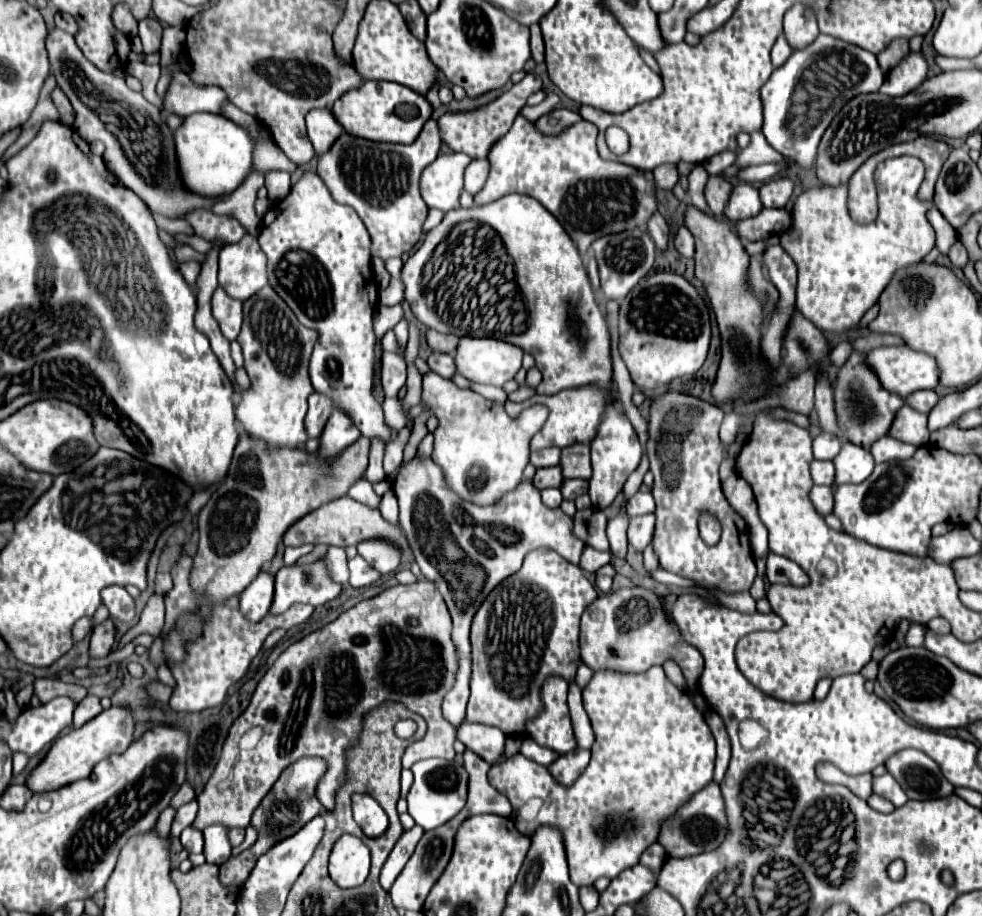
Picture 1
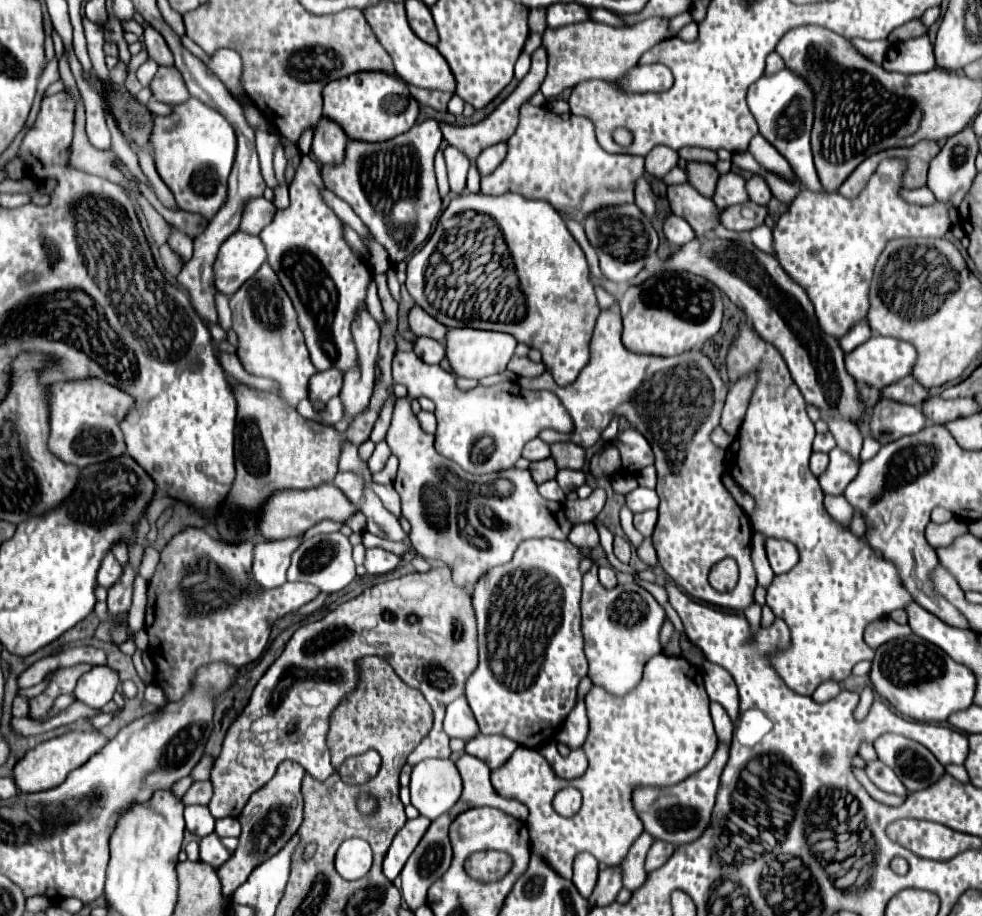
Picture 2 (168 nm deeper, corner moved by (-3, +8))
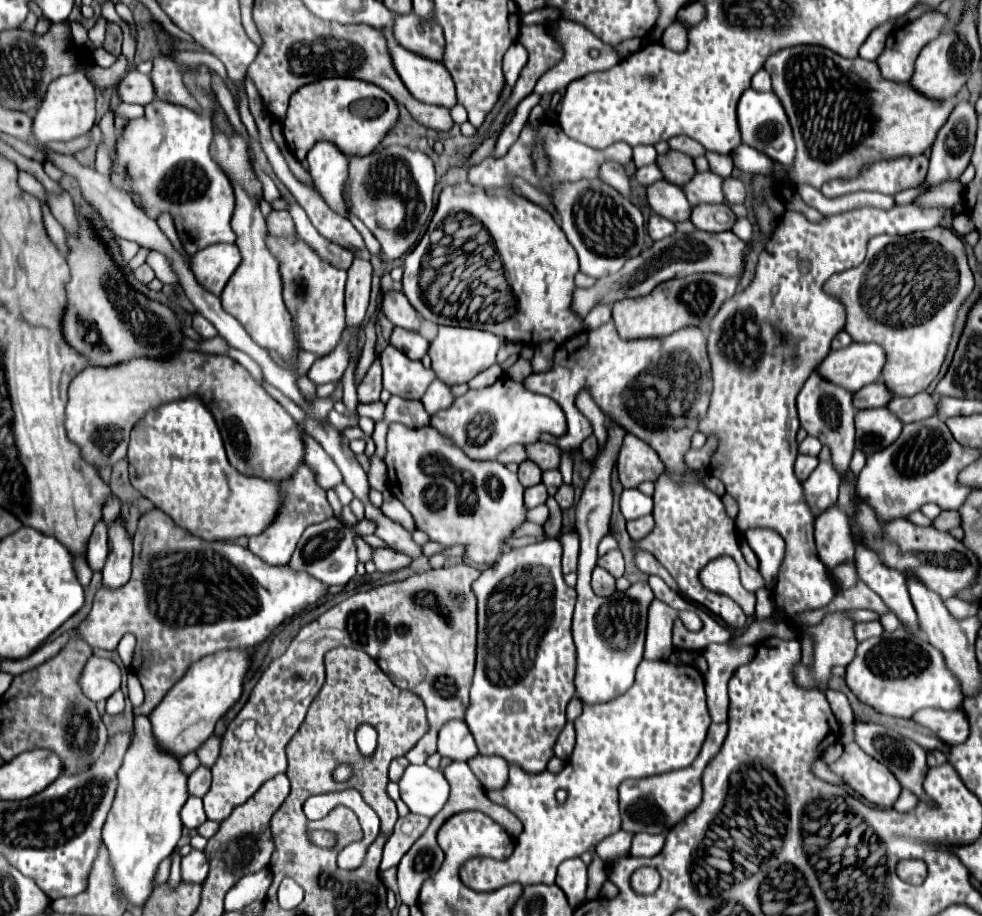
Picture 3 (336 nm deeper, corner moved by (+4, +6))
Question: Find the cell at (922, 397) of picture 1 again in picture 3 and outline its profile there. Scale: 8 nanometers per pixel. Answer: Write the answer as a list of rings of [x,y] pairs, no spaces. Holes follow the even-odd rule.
[[[874,382],[874,384],[868,384],[862,390],[854,392],[854,406],[858,410],[880,408],[880,406],[888,406],[888,402],[892,398],[894,398],[894,394],[888,390],[888,386],[884,382]]]

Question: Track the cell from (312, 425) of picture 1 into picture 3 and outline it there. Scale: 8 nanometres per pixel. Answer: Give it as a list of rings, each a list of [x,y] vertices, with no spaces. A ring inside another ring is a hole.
[[[342,334],[342,340],[340,340],[340,346],[324,356],[324,358],[318,358],[310,372],[308,372],[308,378],[320,386],[320,384],[328,384],[328,382],[340,382],[340,378],[344,376],[344,370],[348,368],[348,352],[346,352],[346,334]]]

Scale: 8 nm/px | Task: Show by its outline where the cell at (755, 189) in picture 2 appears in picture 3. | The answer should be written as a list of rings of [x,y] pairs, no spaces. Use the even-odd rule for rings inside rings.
[[[726,178],[722,190],[724,190],[724,196],[726,196],[728,204],[744,204],[746,202],[748,192],[746,192],[746,186],[744,186],[742,180],[738,180],[738,178]]]

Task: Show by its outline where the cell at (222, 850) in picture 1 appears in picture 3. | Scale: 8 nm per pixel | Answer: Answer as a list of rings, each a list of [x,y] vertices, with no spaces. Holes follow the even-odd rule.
[[[192,848],[192,852],[182,858],[182,880],[184,882],[202,884],[206,880],[208,870],[210,870],[210,864],[208,864],[206,854],[202,854],[202,850]]]

